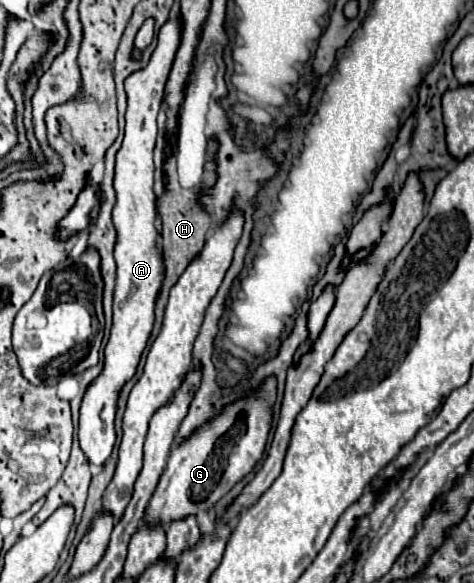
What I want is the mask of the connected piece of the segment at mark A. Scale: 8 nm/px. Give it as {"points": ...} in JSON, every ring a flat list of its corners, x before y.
{"points":[[168,20,158,34,158,46,146,68,126,78,126,128,120,150,116,152,114,190,116,204,112,210,112,222,116,228,114,258,118,264,116,290,114,290,114,316,110,338,104,348,104,368,88,384,80,404,80,448,94,466,102,466,116,442,114,414,120,390,136,374,136,366,146,348,148,336,154,324,154,304,164,278,164,262,156,250,156,206,154,206,154,146,158,138,158,110,164,96,164,84,174,62,176,48,180,44,180,20]]}

